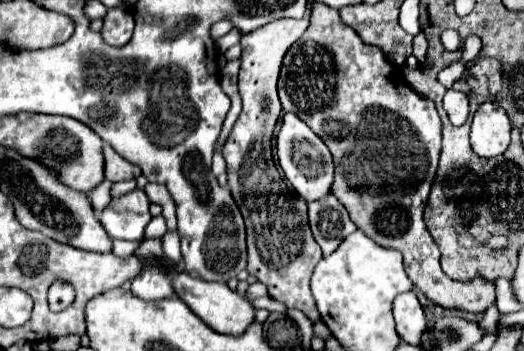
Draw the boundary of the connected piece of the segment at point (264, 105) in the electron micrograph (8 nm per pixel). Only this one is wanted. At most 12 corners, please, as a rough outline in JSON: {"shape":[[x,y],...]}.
{"shape":[[309,19],[241,37],[243,111],[223,147],[247,271],[319,321],[321,247],[273,157],[279,67]]}

